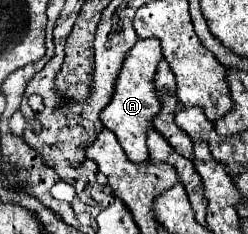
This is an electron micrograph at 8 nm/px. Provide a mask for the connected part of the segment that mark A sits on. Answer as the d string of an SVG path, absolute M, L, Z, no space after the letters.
M138 39L124 57L110 103L100 113L100 121L104 123L104 127L118 137L122 149L134 163L142 163L148 159L146 129L152 127L152 117L160 109L156 89L154 89L154 73L160 59L162 59L162 51L156 39Z

